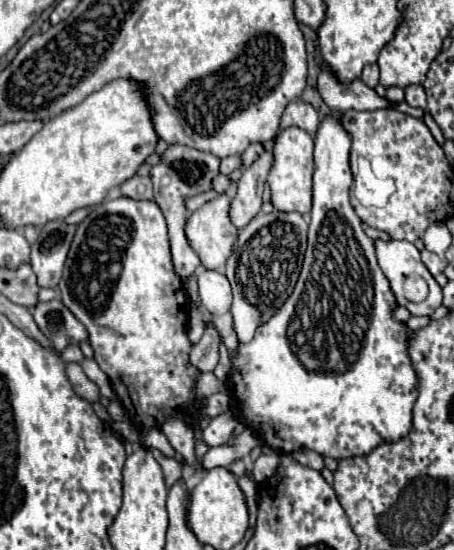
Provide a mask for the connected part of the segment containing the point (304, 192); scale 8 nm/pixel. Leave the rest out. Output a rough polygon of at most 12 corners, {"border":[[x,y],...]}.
{"border":[[279,131],[267,183],[277,211],[311,213],[313,137]]}

